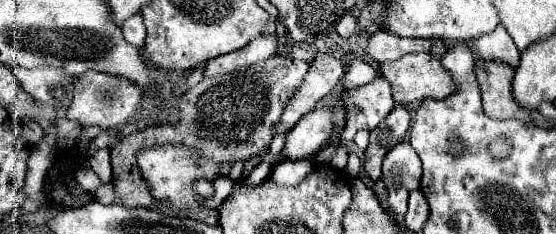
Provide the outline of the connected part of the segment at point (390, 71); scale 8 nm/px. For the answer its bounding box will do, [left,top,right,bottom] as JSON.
[381,54,455,104]

